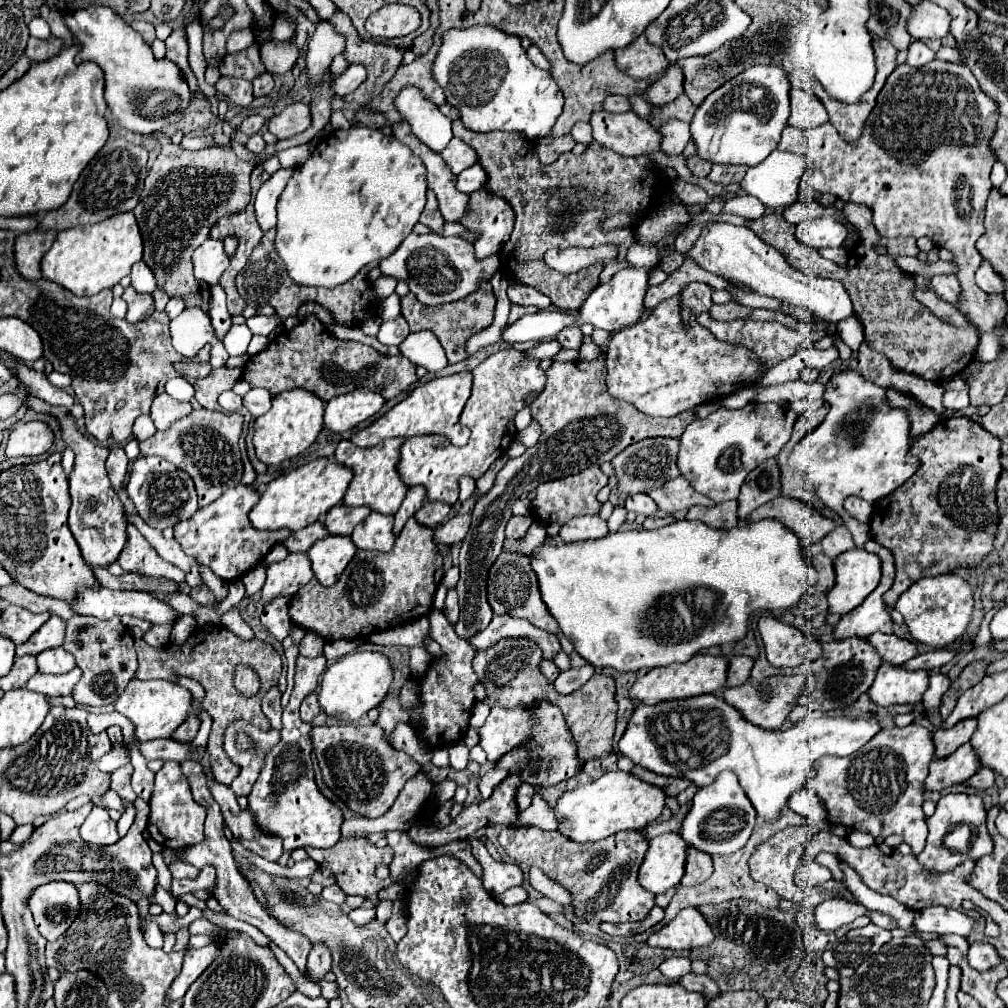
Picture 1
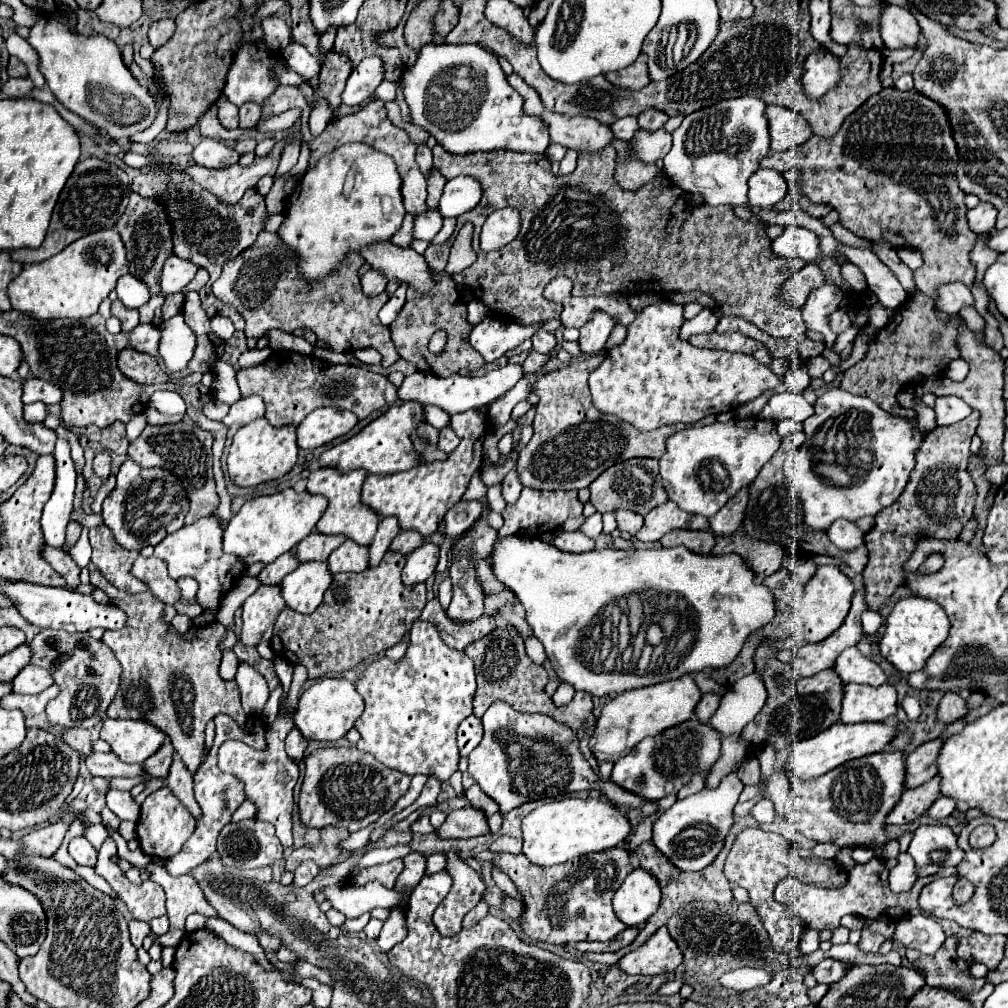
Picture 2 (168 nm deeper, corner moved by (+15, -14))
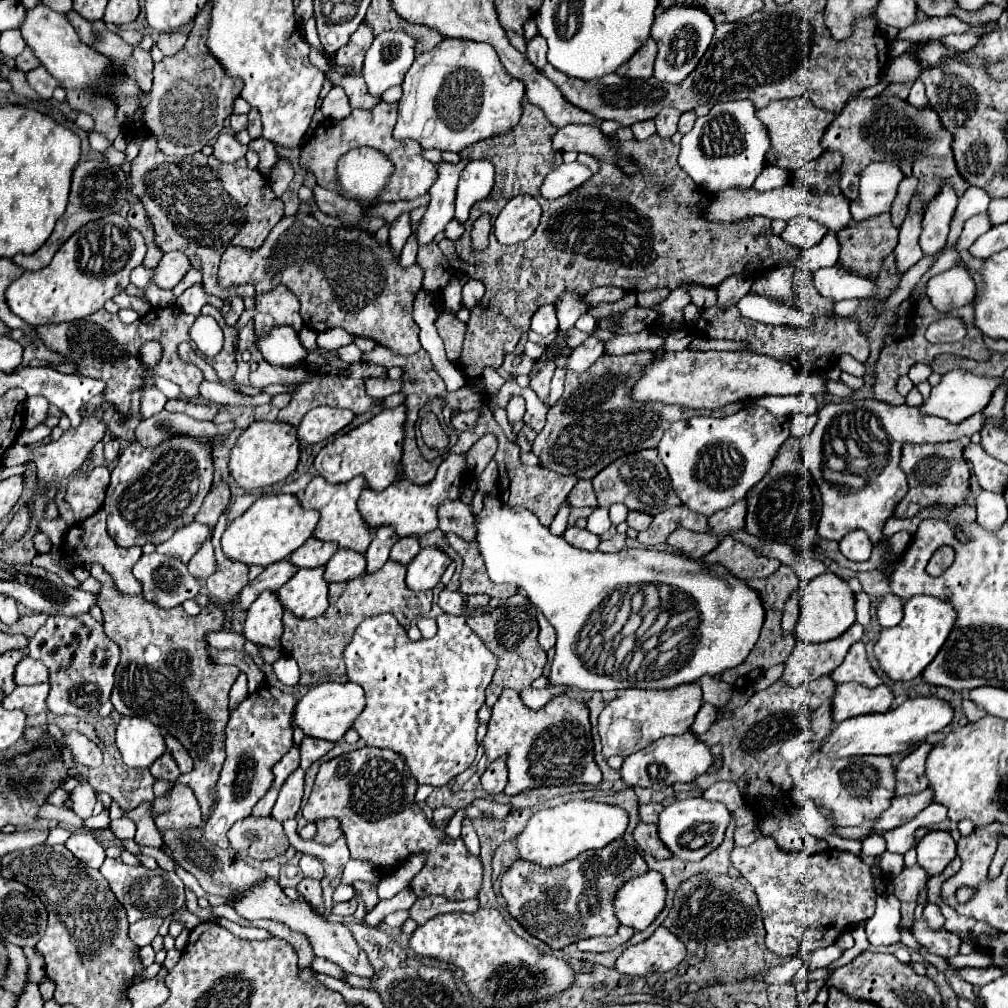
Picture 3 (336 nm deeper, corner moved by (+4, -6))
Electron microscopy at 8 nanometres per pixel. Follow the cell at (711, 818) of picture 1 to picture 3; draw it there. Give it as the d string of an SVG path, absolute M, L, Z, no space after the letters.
M701 798L675 800L659 814L659 838L673 852L673 856L689 862L699 862L711 854L725 838L725 830L731 822L731 812L721 802Z

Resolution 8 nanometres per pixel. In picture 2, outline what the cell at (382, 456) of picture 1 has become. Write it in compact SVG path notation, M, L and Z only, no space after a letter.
M318 468L316 472L312 472L308 476L306 490L310 494L320 494L320 496L328 498L328 508L316 524L316 530L320 534L328 534L328 536L342 534L344 538L348 538L348 540L352 540L360 546L368 546L372 542L380 518L368 506L364 506L360 502L360 488L362 488L364 478L366 478L364 470L354 470L354 472L348 472L348 474L340 474L334 468Z

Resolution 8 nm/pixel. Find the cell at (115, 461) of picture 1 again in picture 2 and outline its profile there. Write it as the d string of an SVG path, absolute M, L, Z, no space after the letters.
M98 452L94 458L94 472L100 478L108 478L110 474L110 454L108 452Z

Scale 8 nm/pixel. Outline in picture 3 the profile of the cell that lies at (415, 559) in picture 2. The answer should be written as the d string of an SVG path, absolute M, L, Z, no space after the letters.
M437 546L423 548L407 566L407 586L411 590L431 590L441 580L451 558Z

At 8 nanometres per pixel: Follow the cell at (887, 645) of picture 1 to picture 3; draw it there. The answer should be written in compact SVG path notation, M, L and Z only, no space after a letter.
M859 640L851 646L849 654L845 656L845 660L841 662L841 666L837 666L831 672L831 678L837 684L843 682L861 682L869 688L879 686L883 680L877 676L877 672L871 668L869 660L867 660L867 652L865 652L865 644Z

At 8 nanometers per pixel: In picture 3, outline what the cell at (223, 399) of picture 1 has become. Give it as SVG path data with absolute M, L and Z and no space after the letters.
M207 380L199 386L199 392L201 392L201 396L207 402L211 402L215 406L235 406L235 408L249 408L249 406L253 406L253 408L257 408L257 406L267 404L271 400L271 396L267 396L267 394L247 396L247 394L241 394L237 390L227 388L221 382L213 384L213 382L207 382Z

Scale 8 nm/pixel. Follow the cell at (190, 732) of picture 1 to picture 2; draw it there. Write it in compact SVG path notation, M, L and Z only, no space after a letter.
M166 740L166 742L162 744L162 748L160 748L156 754L152 754L152 756L142 764L144 772L146 772L148 776L166 778L166 776L168 776L170 762L172 762L172 754L174 754L174 748L172 748L172 744Z

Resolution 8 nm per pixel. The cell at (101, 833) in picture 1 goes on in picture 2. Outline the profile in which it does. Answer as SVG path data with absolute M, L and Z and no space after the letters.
M76 836L70 840L68 844L68 854L80 864L80 866L96 866L96 850L94 846L84 838L84 836Z

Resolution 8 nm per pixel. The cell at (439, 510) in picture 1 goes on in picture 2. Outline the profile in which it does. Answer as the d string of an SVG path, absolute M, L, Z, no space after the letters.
M402 530L402 532L394 538L390 550L408 556L412 550L416 550L416 548L422 546L422 544L424 544L424 538L422 538L416 530Z

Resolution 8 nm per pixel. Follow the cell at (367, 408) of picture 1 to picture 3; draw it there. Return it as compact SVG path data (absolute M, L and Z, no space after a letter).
M321 406L305 414L301 424L297 426L297 436L307 444L317 444L345 428L353 418L355 414L351 410Z

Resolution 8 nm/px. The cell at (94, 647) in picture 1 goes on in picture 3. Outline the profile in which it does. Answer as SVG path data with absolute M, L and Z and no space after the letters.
M91 614L79 618L49 616L47 622L37 630L29 640L27 654L41 660L49 668L51 692L47 706L53 714L71 714L79 718L95 716L101 706L111 696L113 674L119 664L121 648L109 640L103 632L103 626L97 624Z

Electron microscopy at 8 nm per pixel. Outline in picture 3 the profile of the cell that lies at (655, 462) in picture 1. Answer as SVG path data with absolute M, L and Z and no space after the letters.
M639 450L629 456L623 456L609 464L603 472L599 472L591 482L597 494L597 502L603 508L609 508L615 502L623 502L629 510L643 510L655 516L671 506L681 504L681 500L671 488L671 478L667 474L667 468L657 456L657 450Z

